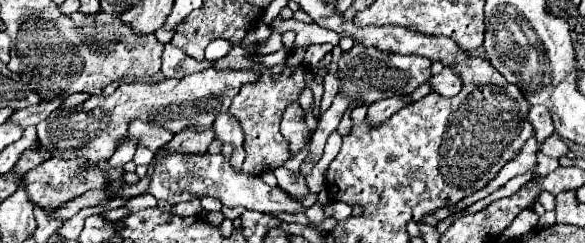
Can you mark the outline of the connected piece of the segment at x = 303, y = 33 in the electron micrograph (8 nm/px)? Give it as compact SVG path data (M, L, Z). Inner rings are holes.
M277 17L271 27L275 27L275 31L279 33L285 33L285 31L295 31L295 45L296 47L309 46L310 44L331 43L332 45L338 45L340 37L334 31L329 29L323 29L315 23L305 24L295 19L289 19L285 23L279 23L281 17Z

